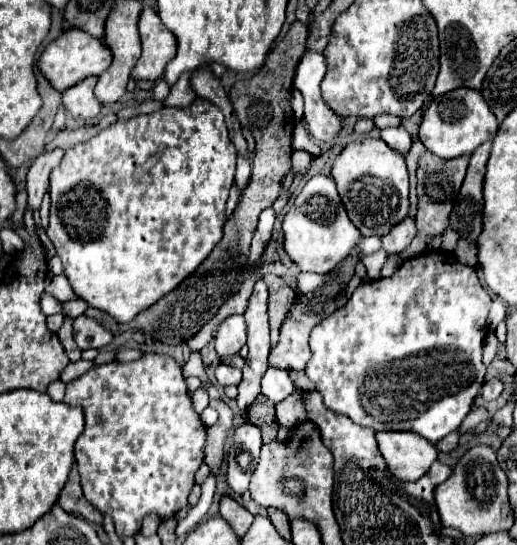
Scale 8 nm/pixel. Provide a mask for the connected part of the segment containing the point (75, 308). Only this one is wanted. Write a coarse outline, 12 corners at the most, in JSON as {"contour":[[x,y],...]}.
{"contour":[[70,301],[62,305],[64,315],[76,319],[86,311],[84,301]]}

